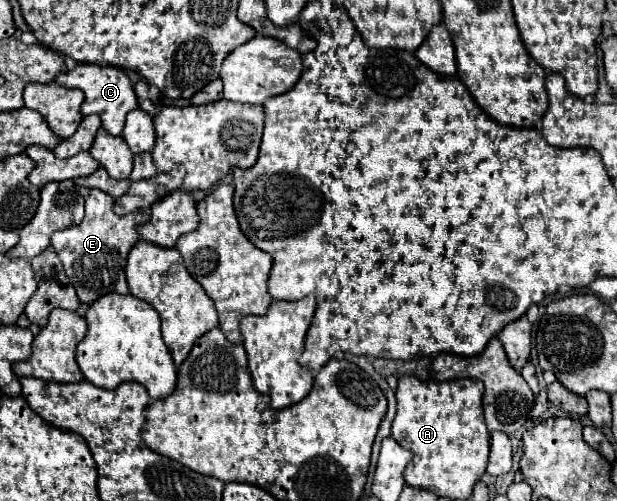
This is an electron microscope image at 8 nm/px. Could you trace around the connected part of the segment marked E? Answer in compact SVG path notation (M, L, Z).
M77 187L77 191L85 197L85 219L81 225L73 225L65 231L57 231L51 237L51 247L59 255L65 275L77 289L77 297L81 303L91 305L95 299L107 293L129 293L125 281L125 263L127 253L139 241L135 213L119 217L113 213L113 197L101 189Z

